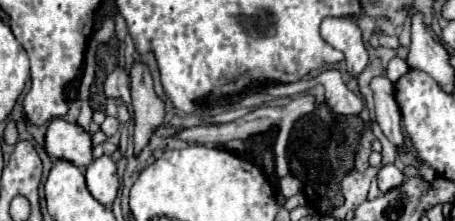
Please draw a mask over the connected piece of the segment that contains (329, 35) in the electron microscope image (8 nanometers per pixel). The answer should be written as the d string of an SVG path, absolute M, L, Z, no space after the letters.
M326 17L320 25L320 31L326 43L344 53L348 73L360 75L368 63L368 53L362 43L362 31L356 21L344 17Z

